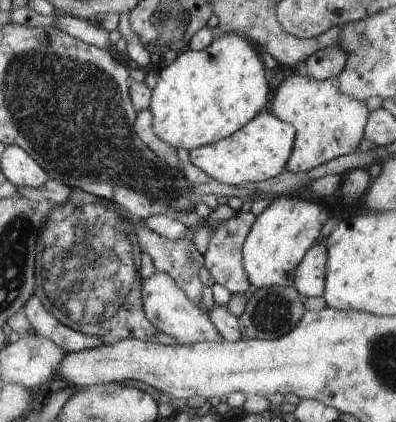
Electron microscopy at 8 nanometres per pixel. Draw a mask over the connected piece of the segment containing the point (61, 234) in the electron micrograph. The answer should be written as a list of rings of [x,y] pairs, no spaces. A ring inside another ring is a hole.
[[[76,189],[72,191],[69,201],[56,205],[56,212],[52,212],[52,216],[48,216],[48,224],[44,224],[44,232],[40,232],[40,256],[36,256],[36,294],[52,313],[52,316],[55,316],[71,329],[101,338],[104,344],[115,343],[124,339],[150,341],[159,330],[151,323],[145,312],[143,301],[144,277],[139,263],[140,254],[141,250],[138,248],[138,240],[134,238],[134,230],[130,226],[127,213],[121,210],[120,205],[116,204],[115,201],[104,200],[82,189]]]

